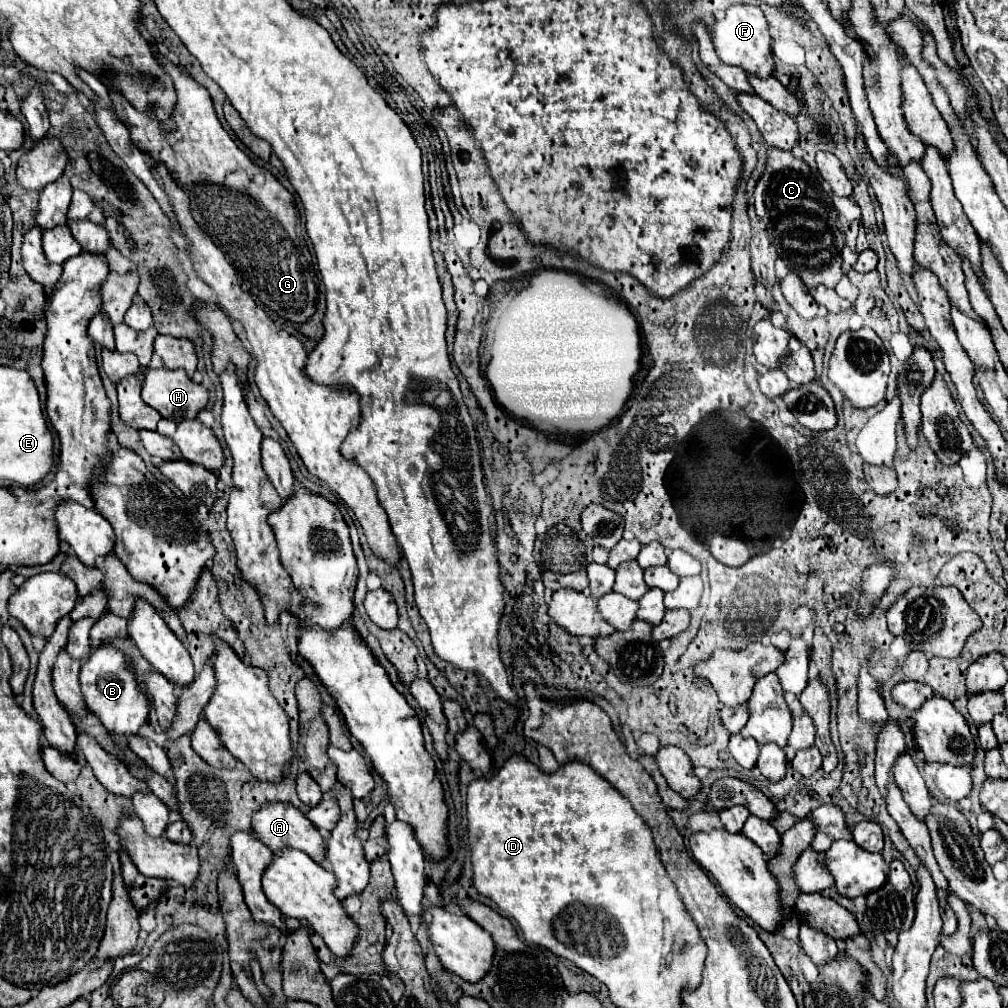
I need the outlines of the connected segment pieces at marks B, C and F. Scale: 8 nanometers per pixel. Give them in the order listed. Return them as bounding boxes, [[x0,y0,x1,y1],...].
[[81,646,149,734],[753,148,845,288],[709,4,775,80]]

